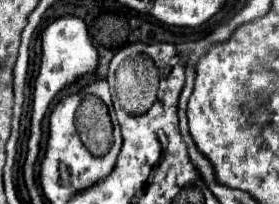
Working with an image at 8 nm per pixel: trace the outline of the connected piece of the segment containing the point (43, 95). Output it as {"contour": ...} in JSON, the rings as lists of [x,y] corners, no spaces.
{"contour":[[[60,16],[56,18],[44,32],[42,32],[42,62],[40,62],[40,72],[34,82],[34,104],[32,104],[32,114],[30,120],[30,136],[27,142],[27,156],[24,158],[24,174],[35,175],[34,164],[40,150],[40,140],[42,135],[42,118],[54,100],[54,96],[70,82],[76,78],[94,72],[98,64],[98,54],[96,48],[88,40],[88,28],[82,18],[78,16]]]}

